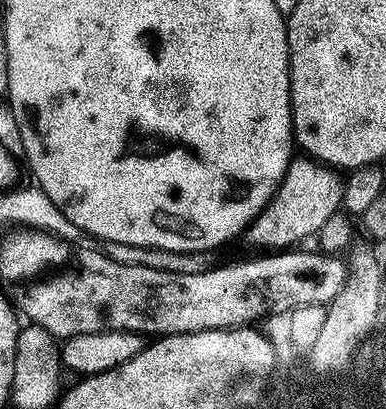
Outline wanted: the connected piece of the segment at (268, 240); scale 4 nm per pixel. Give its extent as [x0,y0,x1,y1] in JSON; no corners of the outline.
[246,159,342,251]

